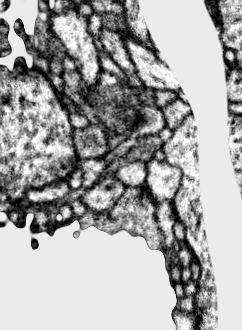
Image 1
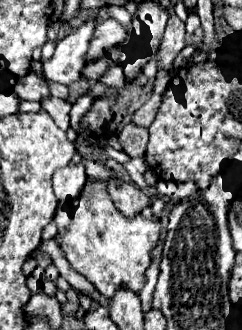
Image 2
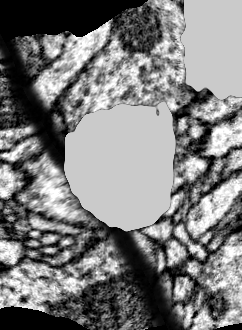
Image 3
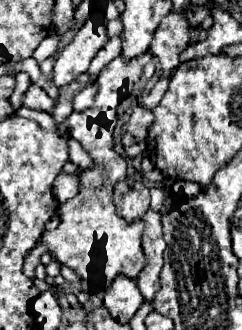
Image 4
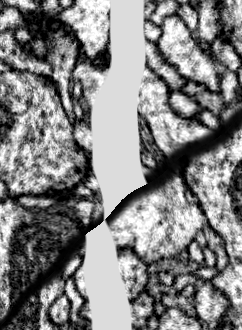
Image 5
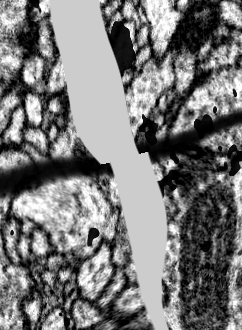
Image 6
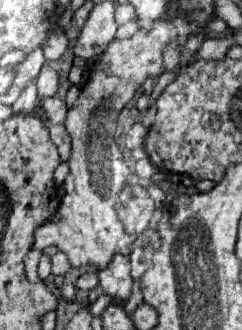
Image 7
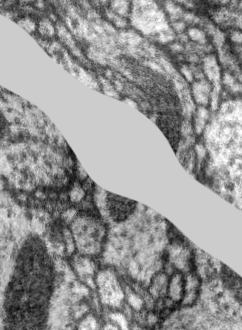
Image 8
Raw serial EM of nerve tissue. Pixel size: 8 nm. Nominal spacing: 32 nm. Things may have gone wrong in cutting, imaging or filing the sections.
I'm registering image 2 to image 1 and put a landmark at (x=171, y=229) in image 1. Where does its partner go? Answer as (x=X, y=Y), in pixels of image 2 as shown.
(x=58, y=231)

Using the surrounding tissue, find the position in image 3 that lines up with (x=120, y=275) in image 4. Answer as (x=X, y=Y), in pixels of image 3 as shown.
(x=34, y=178)

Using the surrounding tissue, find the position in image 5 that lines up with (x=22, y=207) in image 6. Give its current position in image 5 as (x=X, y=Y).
(x=199, y=221)

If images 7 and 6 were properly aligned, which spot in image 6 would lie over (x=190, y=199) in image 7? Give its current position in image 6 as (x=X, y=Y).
(x=212, y=172)

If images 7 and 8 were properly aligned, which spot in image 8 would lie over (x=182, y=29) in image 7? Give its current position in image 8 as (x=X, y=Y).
(x=71, y=15)

